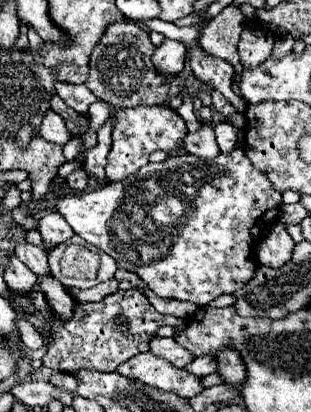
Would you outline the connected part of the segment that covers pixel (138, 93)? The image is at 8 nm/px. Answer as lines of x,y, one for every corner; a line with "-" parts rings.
116,21
106,27
106,33
94,47
90,55
90,75
86,87
102,101
112,107
140,107
140,105
162,105
168,97
170,83
160,75
150,57
154,45
150,43
148,33
130,21

